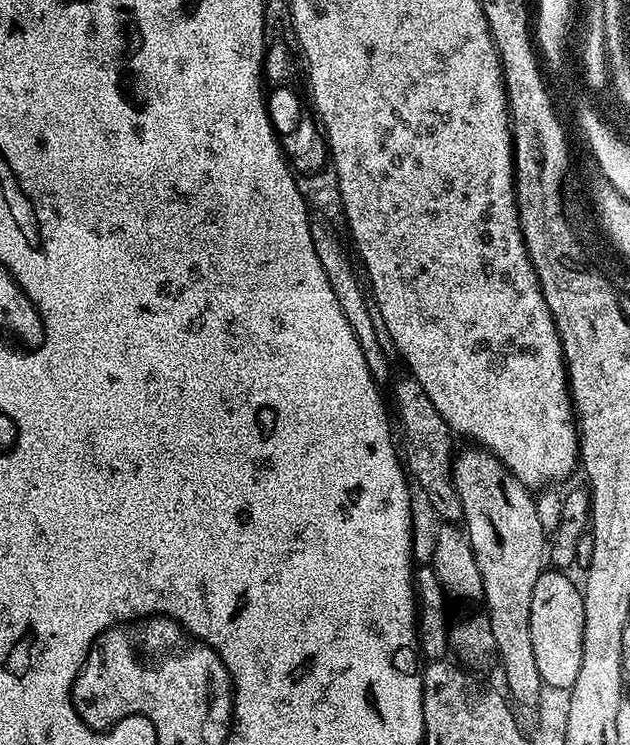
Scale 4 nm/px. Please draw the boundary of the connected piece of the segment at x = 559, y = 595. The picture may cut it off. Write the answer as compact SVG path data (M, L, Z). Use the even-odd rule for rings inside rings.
M545 570L541 572L538 582L534 582L534 598L530 602L530 646L534 646L534 666L538 666L541 685L549 684L550 686L566 687L572 689L574 678L578 678L578 670L582 666L582 634L584 633L584 594L583 591L568 576L563 576L560 570Z

